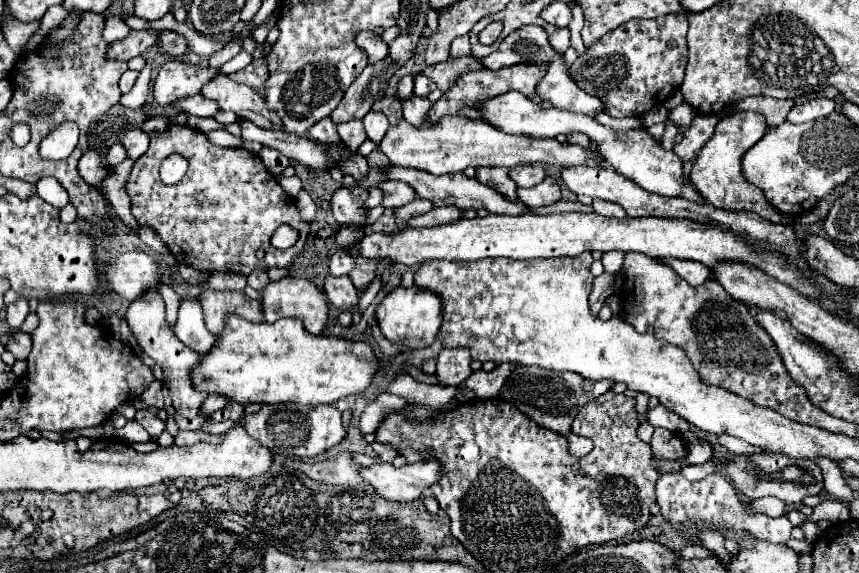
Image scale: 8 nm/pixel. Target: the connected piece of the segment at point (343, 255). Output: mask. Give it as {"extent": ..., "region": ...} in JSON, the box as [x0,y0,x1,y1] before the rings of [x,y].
{"extent":[328,249,354,277],"region":[[[344,249],[336,251],[336,253],[330,257],[330,263],[328,263],[328,273],[330,273],[330,275],[334,275],[334,277],[348,275],[352,269],[354,269],[354,259],[352,259],[350,253],[346,253]]]}

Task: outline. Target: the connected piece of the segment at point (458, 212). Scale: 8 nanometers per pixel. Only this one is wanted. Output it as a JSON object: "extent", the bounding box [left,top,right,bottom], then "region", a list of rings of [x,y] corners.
{"extent":[406,207,462,227],"region":[[[434,207],[432,211],[412,217],[406,227],[434,227],[434,225],[444,225],[458,221],[462,217],[462,209],[458,207]]]}

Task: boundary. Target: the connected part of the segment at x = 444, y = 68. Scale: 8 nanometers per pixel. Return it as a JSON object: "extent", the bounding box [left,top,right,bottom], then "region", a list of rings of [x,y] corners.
{"extent":[424,55,484,91],"region":[[[468,55],[468,57],[458,57],[458,59],[446,59],[442,63],[436,63],[436,65],[430,65],[424,69],[424,75],[430,77],[438,89],[442,91],[448,91],[452,87],[452,83],[462,75],[462,73],[468,73],[468,71],[480,71],[484,69],[484,65]]]}

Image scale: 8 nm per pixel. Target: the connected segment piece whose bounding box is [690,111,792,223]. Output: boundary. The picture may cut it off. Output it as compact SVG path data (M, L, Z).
M740 111L732 117L722 119L716 125L714 137L700 149L700 153L692 165L690 183L714 207L730 209L730 211L746 209L746 211L758 213L762 219L768 219L770 223L792 223L792 217L788 219L788 215L784 215L784 213L776 211L772 205L768 205L768 199L764 199L764 191L758 191L756 185L748 183L742 173L744 153L766 135L766 129L768 127L766 127L764 117L760 113L752 113L752 111Z

